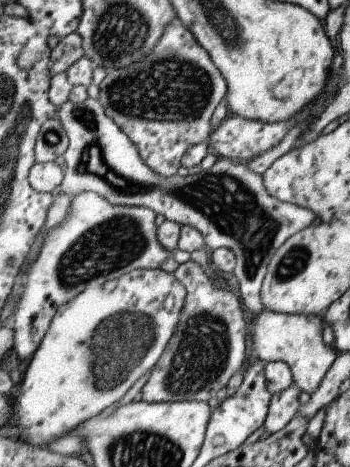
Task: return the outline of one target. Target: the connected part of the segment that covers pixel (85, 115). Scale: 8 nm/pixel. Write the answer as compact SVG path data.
M85 98L81 103L74 104L67 100L58 108L57 117L65 130L68 146L62 153L65 171L62 171L61 183L57 186L57 193L71 196L84 191L92 191L100 195L105 201L115 206L145 206L157 215L163 215L165 220L171 220L180 226L191 226L203 236L206 250L227 248L236 257L236 264L232 269L240 301L247 307L251 316L262 312L260 302L260 285L264 278L267 264L275 250L288 238L302 229L310 226L313 221L313 212L289 202L282 202L264 188L259 174L247 169L245 164L232 163L229 158L215 161L207 170L199 170L194 174L179 176L173 174L162 176L149 169L139 157L135 146L129 141L121 128L105 115L103 106L96 99Z

